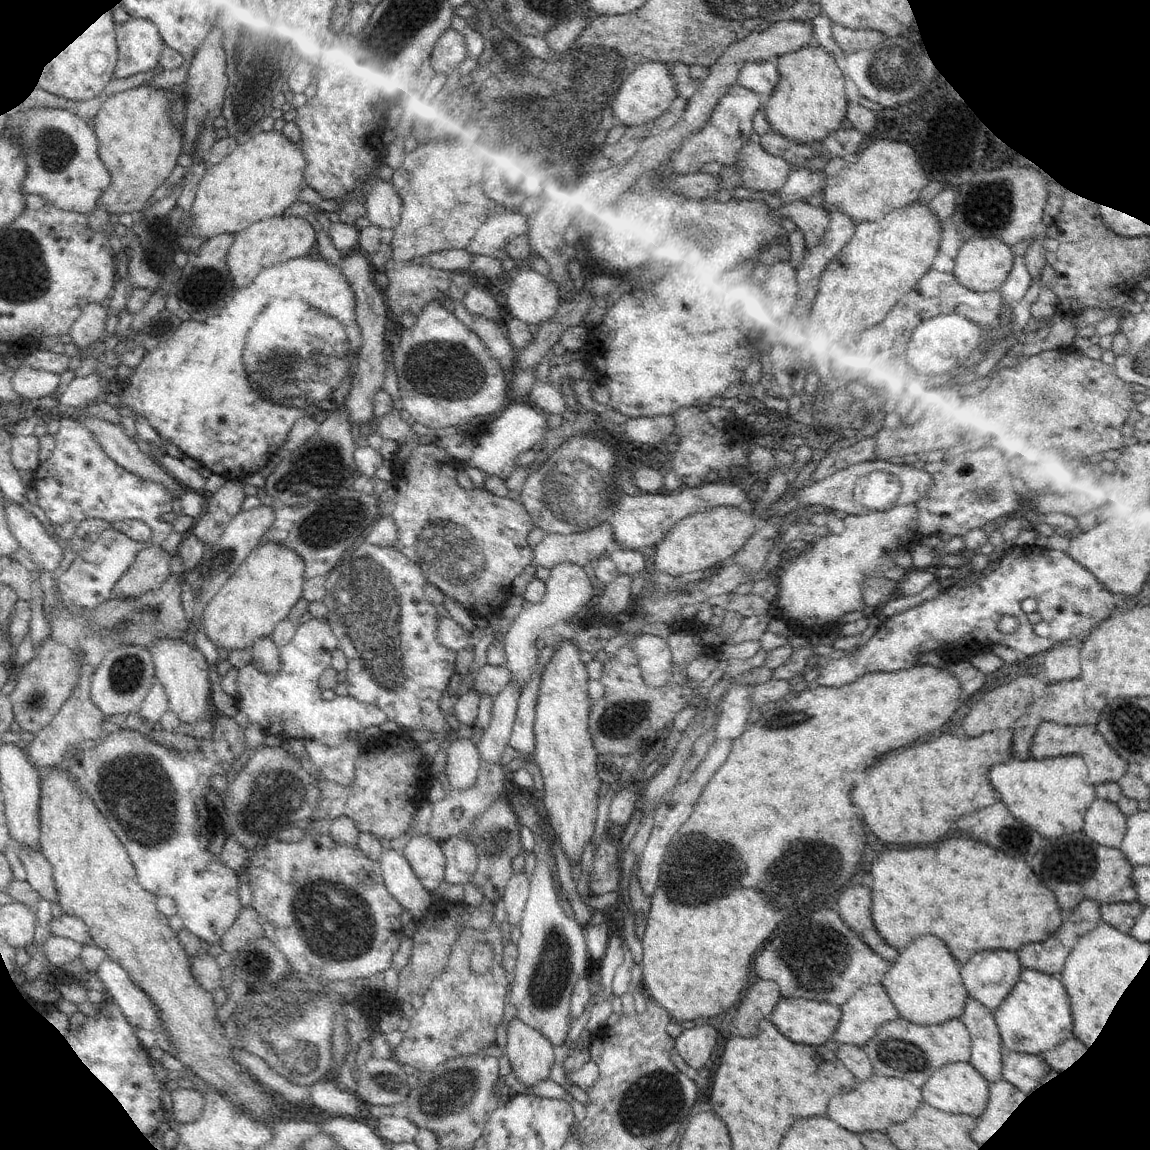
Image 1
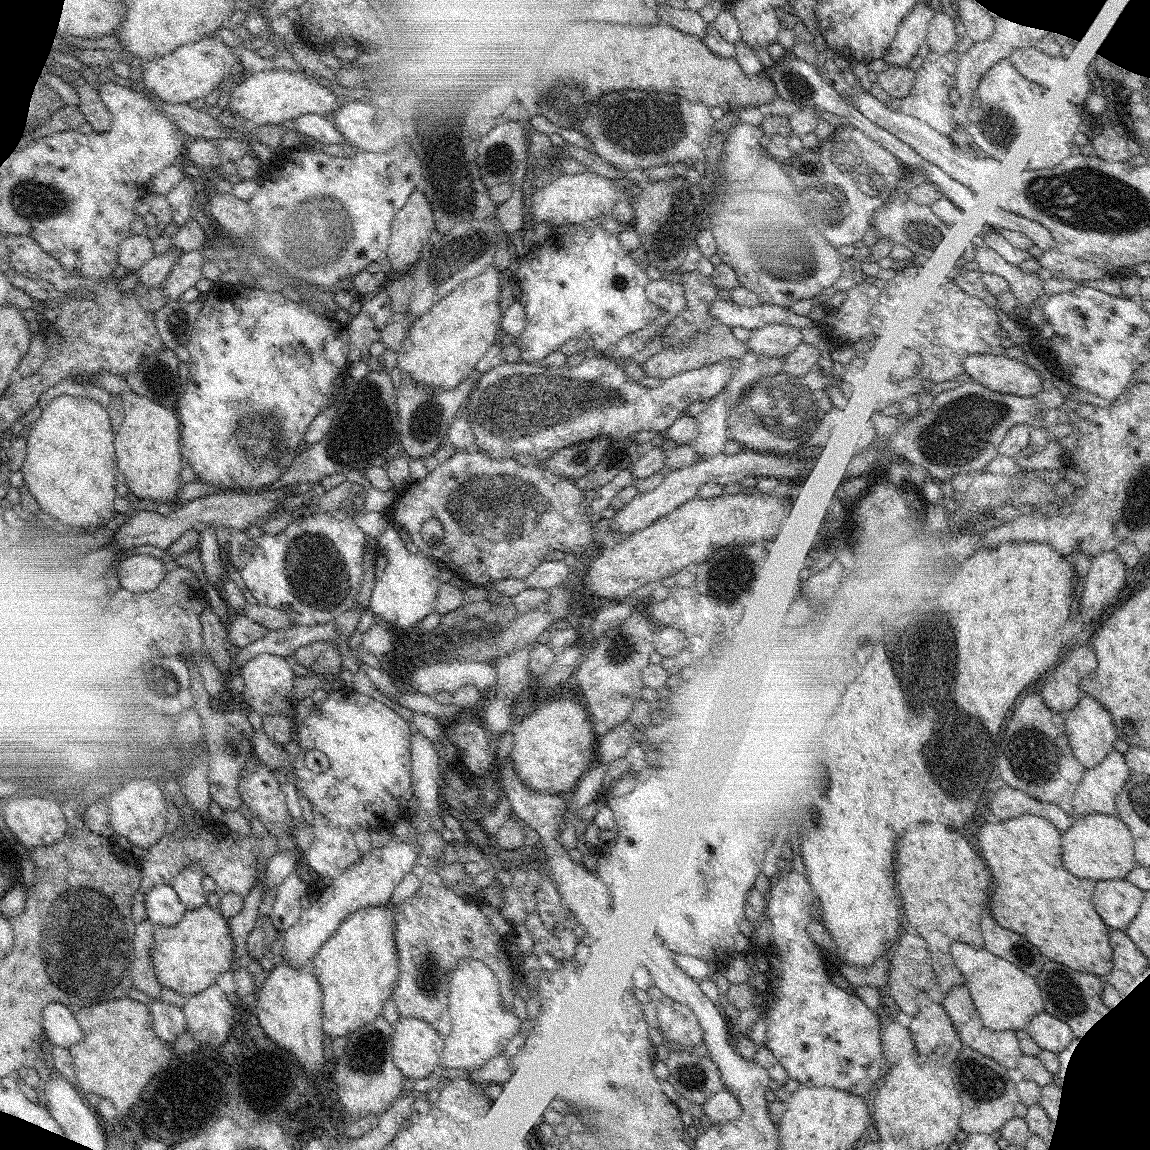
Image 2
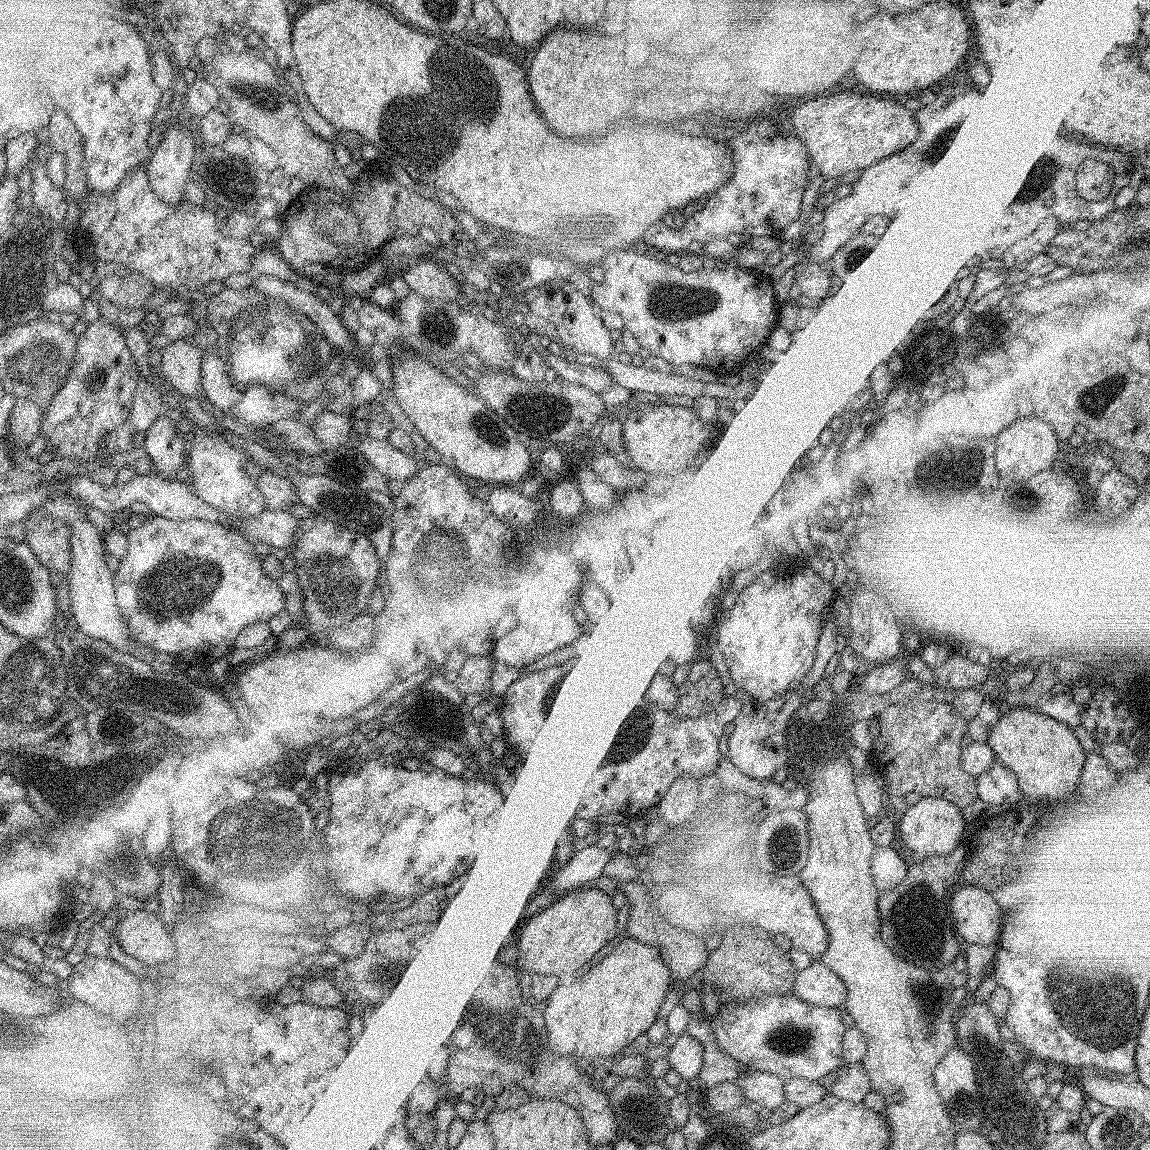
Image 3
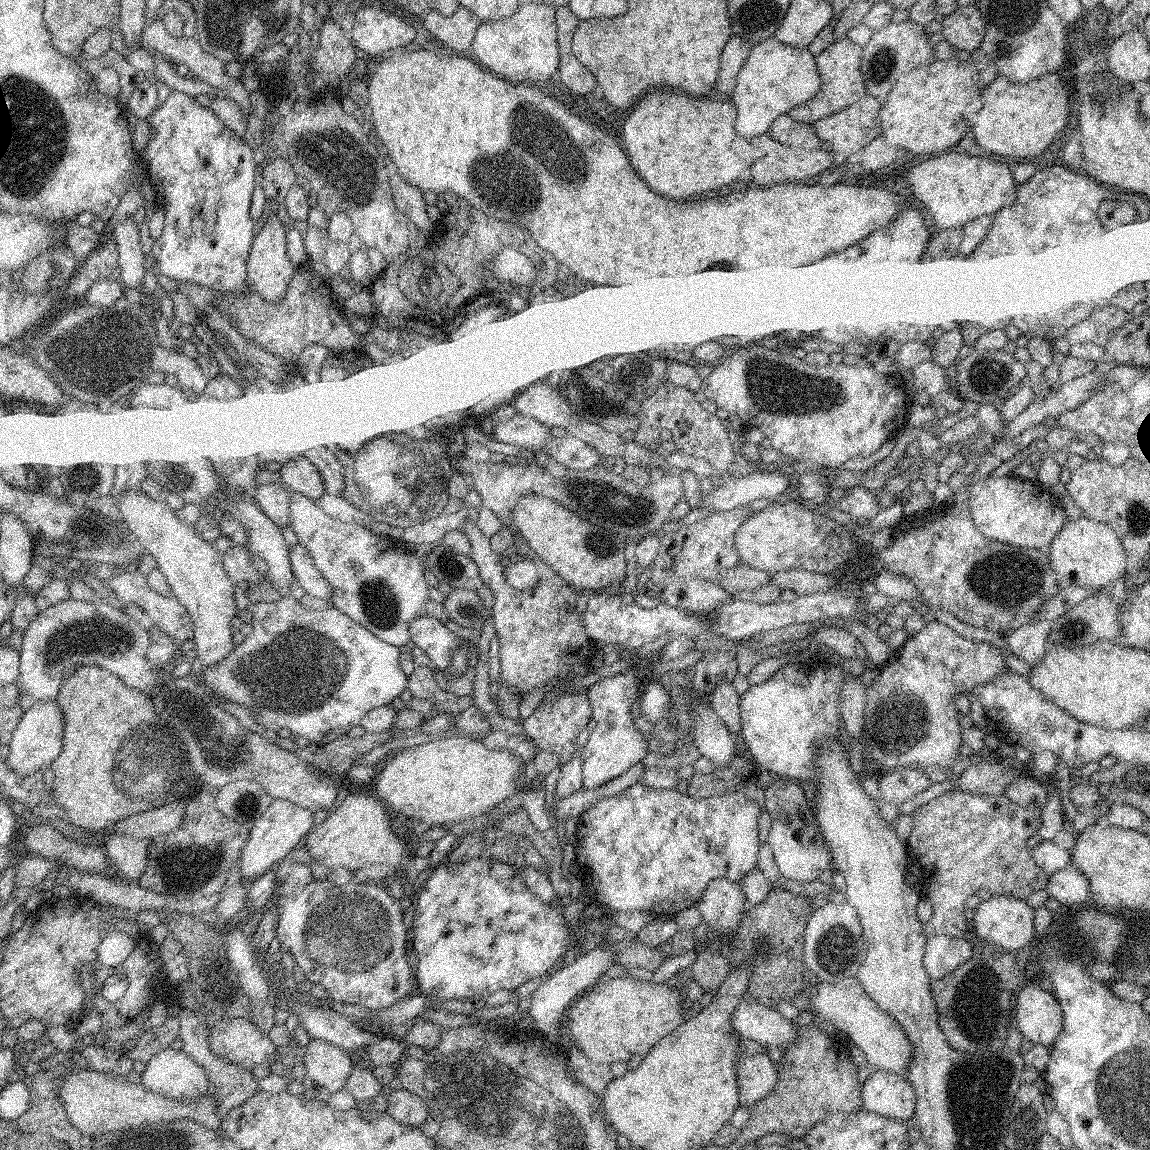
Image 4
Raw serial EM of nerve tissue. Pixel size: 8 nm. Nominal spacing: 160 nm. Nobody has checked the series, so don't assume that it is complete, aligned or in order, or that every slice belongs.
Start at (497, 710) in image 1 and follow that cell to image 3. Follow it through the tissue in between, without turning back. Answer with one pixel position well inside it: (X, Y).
(259, 406)

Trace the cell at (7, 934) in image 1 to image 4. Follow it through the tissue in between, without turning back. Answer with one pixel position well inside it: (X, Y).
(0, 668)

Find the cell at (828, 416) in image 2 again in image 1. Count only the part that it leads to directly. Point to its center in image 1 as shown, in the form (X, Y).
(516, 893)

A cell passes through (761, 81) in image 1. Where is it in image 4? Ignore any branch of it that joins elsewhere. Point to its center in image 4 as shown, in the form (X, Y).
(1069, 887)

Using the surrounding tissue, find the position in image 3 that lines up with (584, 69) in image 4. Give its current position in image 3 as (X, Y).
(497, 10)

